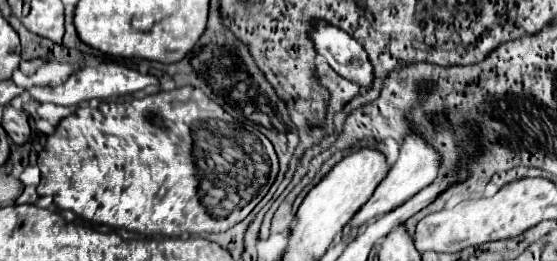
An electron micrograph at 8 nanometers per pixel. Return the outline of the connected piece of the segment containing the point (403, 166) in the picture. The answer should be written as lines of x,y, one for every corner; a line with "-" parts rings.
408,135
400,147
400,155
396,159
396,163
392,165
392,169
388,171
388,175
380,181
380,185
376,187
376,191
372,193
372,197
368,199
368,203
364,203
364,207
360,207
360,211
356,211
356,217
350,219
350,227
354,229
362,229
364,225
368,225
370,221
374,221
380,215
386,215
388,211
396,209
400,203
408,201
412,195
416,195
418,191
422,191
424,187
428,187
428,183
432,183
436,179
440,161
438,161
438,153
418,135

